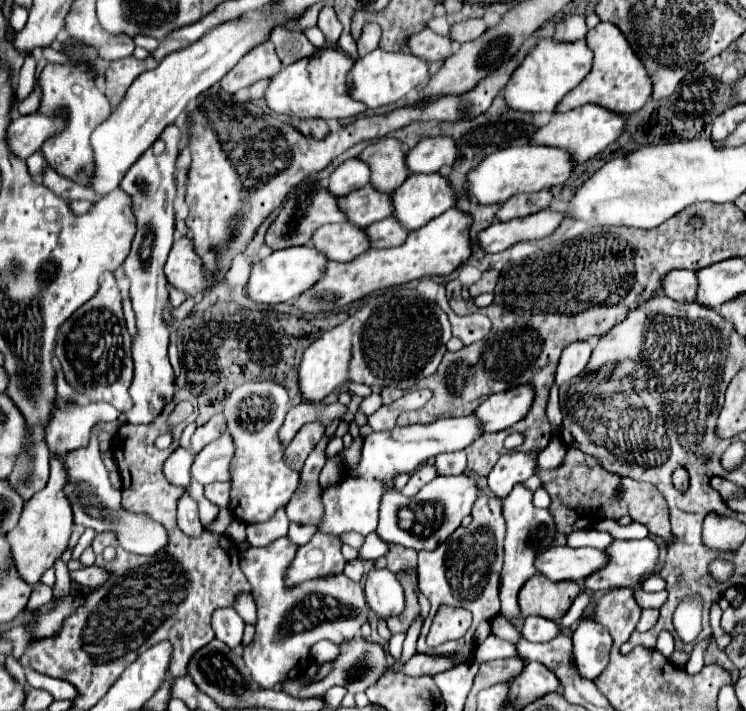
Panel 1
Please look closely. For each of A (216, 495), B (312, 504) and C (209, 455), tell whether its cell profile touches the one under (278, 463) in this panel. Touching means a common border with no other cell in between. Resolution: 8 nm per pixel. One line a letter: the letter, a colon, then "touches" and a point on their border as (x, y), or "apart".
A: touches (228, 494)
B: touches (294, 490)
C: touches (232, 454)

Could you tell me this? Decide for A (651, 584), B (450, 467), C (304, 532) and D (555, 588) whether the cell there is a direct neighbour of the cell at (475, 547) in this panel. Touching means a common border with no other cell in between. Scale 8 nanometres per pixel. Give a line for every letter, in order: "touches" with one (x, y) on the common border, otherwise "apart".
A: apart
B: apart
C: apart
D: apart

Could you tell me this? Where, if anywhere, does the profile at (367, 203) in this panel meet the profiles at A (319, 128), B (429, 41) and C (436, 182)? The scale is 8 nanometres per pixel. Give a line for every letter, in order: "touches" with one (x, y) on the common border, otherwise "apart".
A: apart
B: apart
C: touches (392, 204)

